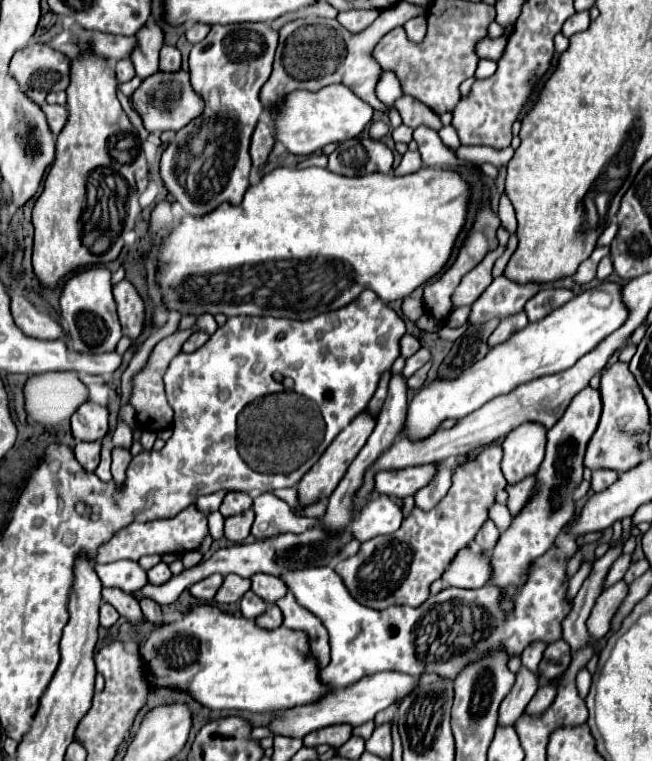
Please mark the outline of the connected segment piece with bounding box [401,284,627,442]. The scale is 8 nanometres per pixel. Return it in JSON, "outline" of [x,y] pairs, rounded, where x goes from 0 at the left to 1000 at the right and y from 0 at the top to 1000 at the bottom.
{"outline":[[[922,373],[910,381],[897,381],[827,423],[811,423],[805,431],[784,439],[771,452],[756,455],[744,470],[722,478],[722,484],[710,486],[701,497],[670,494],[667,499],[655,502],[624,531],[615,573],[627,576],[630,581],[652,578],[670,568],[676,555],[686,549],[707,552],[759,520],[784,515],[796,505],[876,484],[891,468],[906,463],[906,457],[943,436],[956,420],[962,420],[962,405],[956,405],[949,384],[952,376],[946,373]]]}

